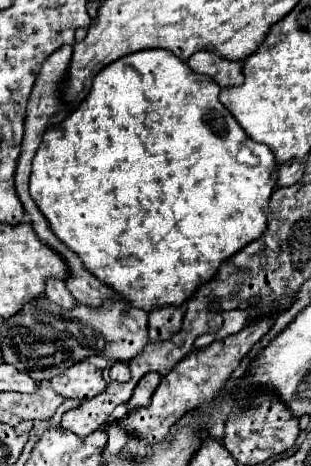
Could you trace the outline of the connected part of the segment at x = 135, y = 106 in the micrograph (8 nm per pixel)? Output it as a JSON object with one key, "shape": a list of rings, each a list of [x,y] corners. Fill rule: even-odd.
{"shape":[[[145,49],[131,53],[107,65],[99,75],[95,75],[87,99],[63,123],[51,127],[51,131],[43,135],[39,151],[35,153],[29,191],[41,213],[51,223],[51,231],[79,255],[87,271],[91,271],[105,285],[113,287],[117,295],[125,297],[137,309],[151,311],[153,307],[165,305],[183,307],[183,303],[193,297],[197,287],[207,283],[219,271],[223,261],[239,253],[245,245],[259,239],[259,235],[267,231],[269,199],[279,179],[279,165],[273,151],[267,145],[255,143],[225,109],[225,105],[219,101],[219,91],[221,87],[217,83],[205,79],[203,75],[193,75],[193,71],[181,59],[171,55],[171,51]]]}

